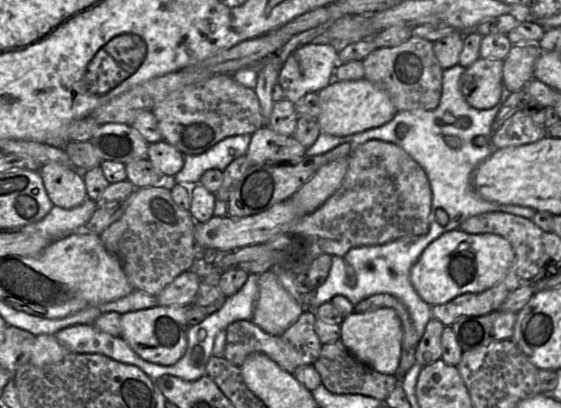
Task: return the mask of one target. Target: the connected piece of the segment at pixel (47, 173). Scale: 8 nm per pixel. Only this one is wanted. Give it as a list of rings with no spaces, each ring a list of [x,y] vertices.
[[[47,163],[41,165],[38,172],[54,206],[71,209],[86,200],[87,193],[82,173],[77,169]]]

